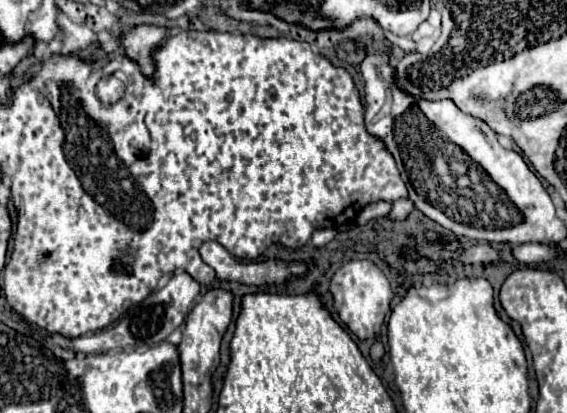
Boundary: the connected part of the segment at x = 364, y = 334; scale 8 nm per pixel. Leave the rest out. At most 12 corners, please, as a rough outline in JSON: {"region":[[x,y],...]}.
{"region":[[350,261],[330,280],[338,318],[374,338],[394,297],[384,272]]}

